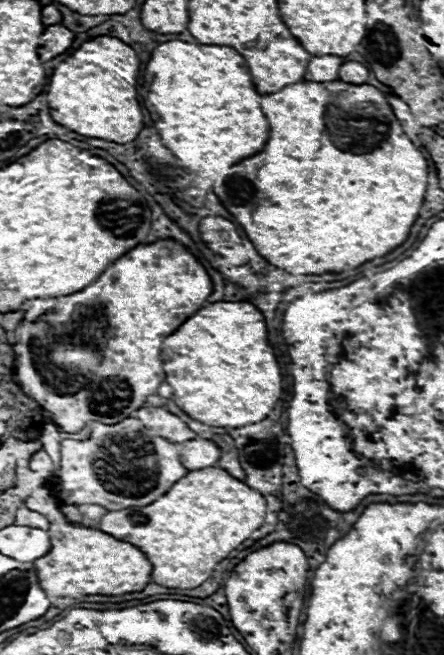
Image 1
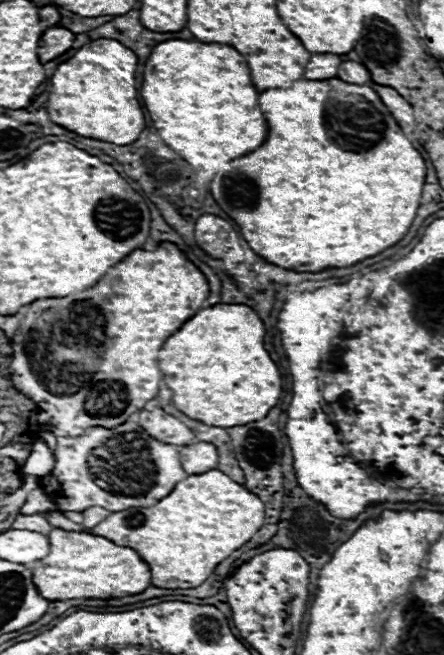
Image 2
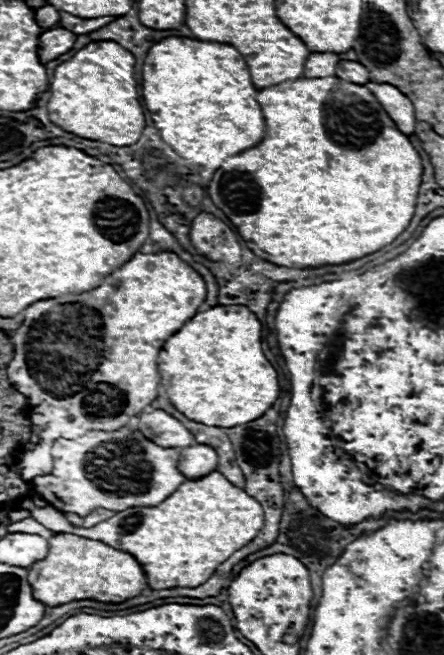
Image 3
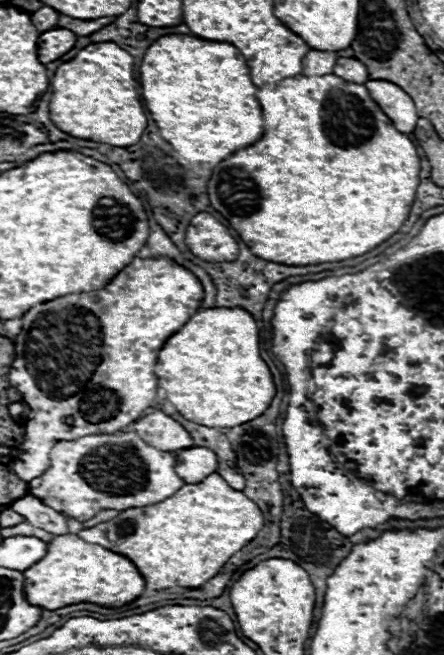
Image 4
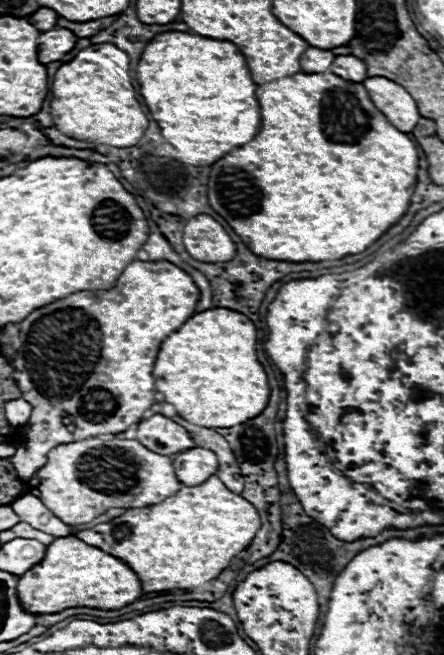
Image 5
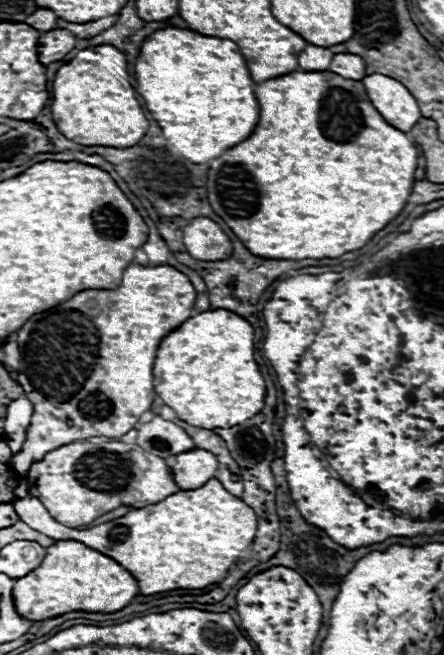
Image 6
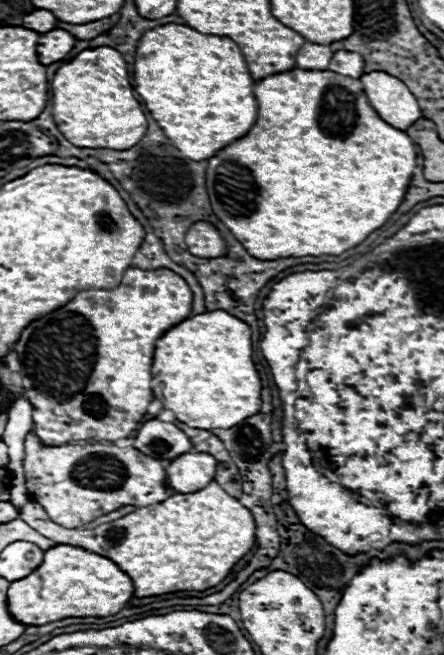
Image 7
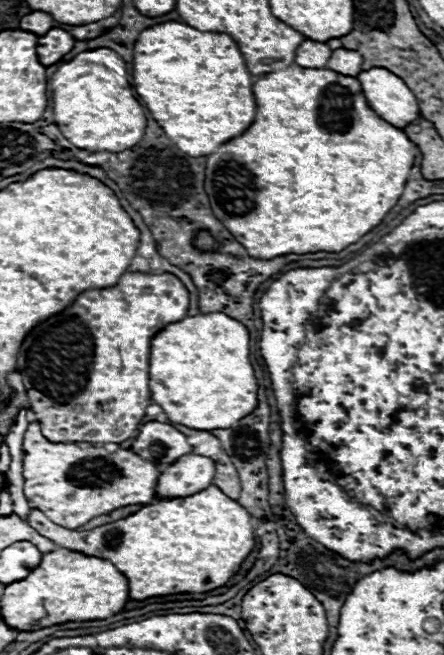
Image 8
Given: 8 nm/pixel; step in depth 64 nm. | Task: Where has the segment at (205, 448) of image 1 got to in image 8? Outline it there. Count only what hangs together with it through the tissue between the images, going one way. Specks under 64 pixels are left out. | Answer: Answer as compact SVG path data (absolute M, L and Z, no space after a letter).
M186 454L180 462L172 462L172 466L162 470L156 492L162 498L192 496L212 484L214 468L216 466L210 458Z

